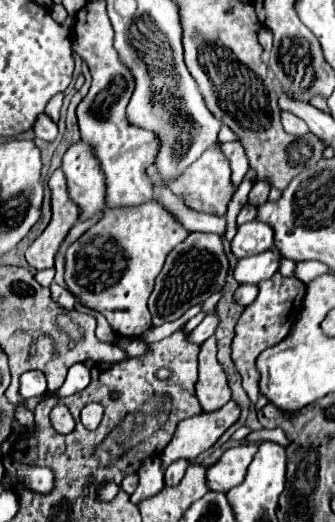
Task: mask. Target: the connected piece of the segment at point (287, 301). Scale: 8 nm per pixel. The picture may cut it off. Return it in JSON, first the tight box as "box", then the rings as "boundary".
{"box":[231,272,305,404],"boundary":[[[275,272],[273,278],[263,280],[259,284],[257,300],[245,308],[245,312],[239,318],[239,324],[235,326],[235,338],[231,344],[233,346],[233,362],[235,362],[237,372],[243,378],[243,388],[253,404],[259,398],[259,384],[257,384],[259,370],[255,366],[255,360],[265,348],[279,344],[289,334],[289,330],[293,326],[293,318],[297,318],[297,314],[301,312],[303,294],[305,294],[303,282],[299,282],[297,278],[285,278],[279,272]]]}

